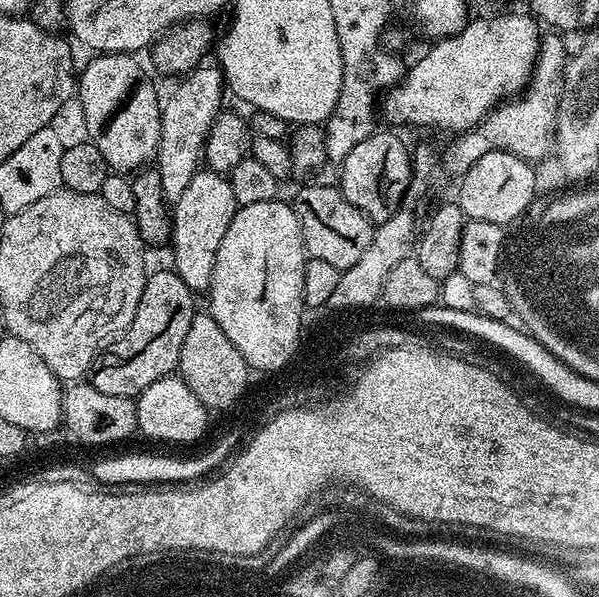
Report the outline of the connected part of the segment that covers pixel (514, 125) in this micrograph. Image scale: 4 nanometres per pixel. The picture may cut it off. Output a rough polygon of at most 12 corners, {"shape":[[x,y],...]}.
{"shape":[[541,36],[525,91],[441,152],[461,177],[484,153],[527,161],[553,152],[568,50]]}

